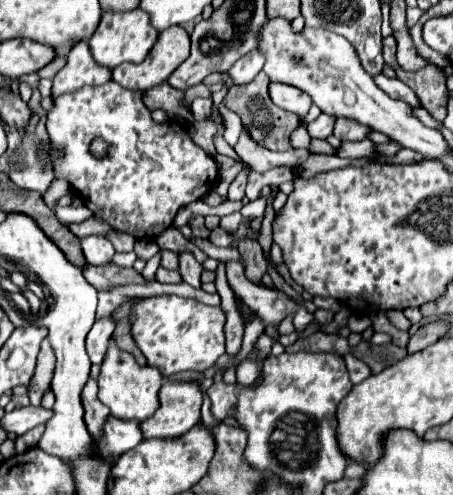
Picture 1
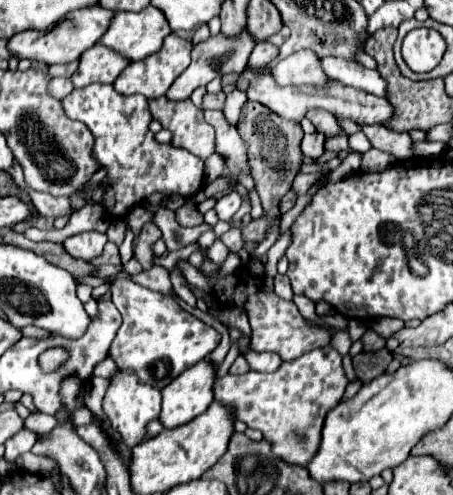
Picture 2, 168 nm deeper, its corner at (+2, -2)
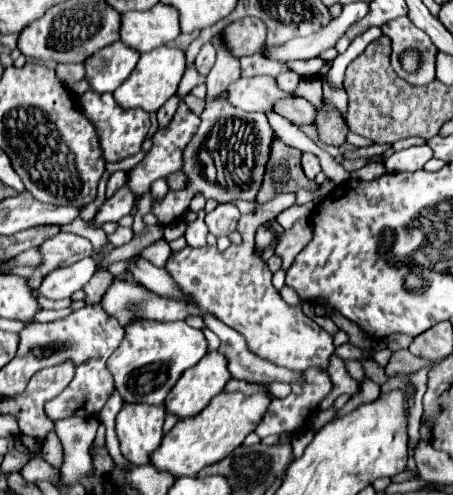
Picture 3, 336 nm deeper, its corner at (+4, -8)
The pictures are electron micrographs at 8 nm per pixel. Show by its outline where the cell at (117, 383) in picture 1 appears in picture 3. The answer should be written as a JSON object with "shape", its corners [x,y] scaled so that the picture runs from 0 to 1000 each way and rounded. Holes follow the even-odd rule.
{"shape":[[[274,816],[256,840],[256,881],[265,889],[269,921],[291,937],[327,937],[327,921],[340,905],[353,901],[358,889],[358,857],[362,857],[366,828],[331,816]]]}

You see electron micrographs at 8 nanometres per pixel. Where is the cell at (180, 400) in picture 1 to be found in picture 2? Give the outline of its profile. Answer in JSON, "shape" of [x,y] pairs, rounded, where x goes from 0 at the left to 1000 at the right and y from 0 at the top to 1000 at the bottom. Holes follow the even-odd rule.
{"shape":[[[442,727],[433,739],[406,747],[406,756],[358,788],[353,853],[366,865],[389,865],[455,832],[472,808],[472,768],[477,739],[464,727]]]}

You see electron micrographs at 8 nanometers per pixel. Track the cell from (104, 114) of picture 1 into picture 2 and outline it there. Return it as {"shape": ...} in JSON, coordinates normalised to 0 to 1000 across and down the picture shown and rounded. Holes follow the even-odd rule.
{"shape":[[[203,170],[177,182],[159,182],[141,202],[150,238],[185,246],[212,279],[208,315],[225,339],[238,343],[230,364],[230,408],[238,432],[260,444],[274,440],[291,420],[309,416],[336,388],[428,396],[446,380],[450,327],[415,303],[389,303],[375,291],[349,291],[340,271],[327,263],[336,246],[327,202],[309,190],[274,194],[256,190],[243,170]]]}

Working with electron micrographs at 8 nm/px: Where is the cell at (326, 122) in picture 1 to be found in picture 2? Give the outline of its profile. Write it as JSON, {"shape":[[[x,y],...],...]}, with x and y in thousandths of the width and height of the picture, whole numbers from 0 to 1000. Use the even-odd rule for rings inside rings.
{"shape":[[[675,271],[671,283],[667,283],[667,307],[698,323],[715,311],[715,275],[711,271]]]}

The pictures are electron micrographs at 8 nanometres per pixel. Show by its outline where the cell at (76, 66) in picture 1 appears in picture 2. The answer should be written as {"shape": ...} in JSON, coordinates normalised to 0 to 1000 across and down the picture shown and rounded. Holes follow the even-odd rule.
{"shape":[[[212,89],[199,101],[190,101],[177,117],[177,133],[168,149],[159,154],[163,178],[185,178],[208,166],[225,170],[247,170],[260,149],[287,129],[287,121],[256,101]]]}

